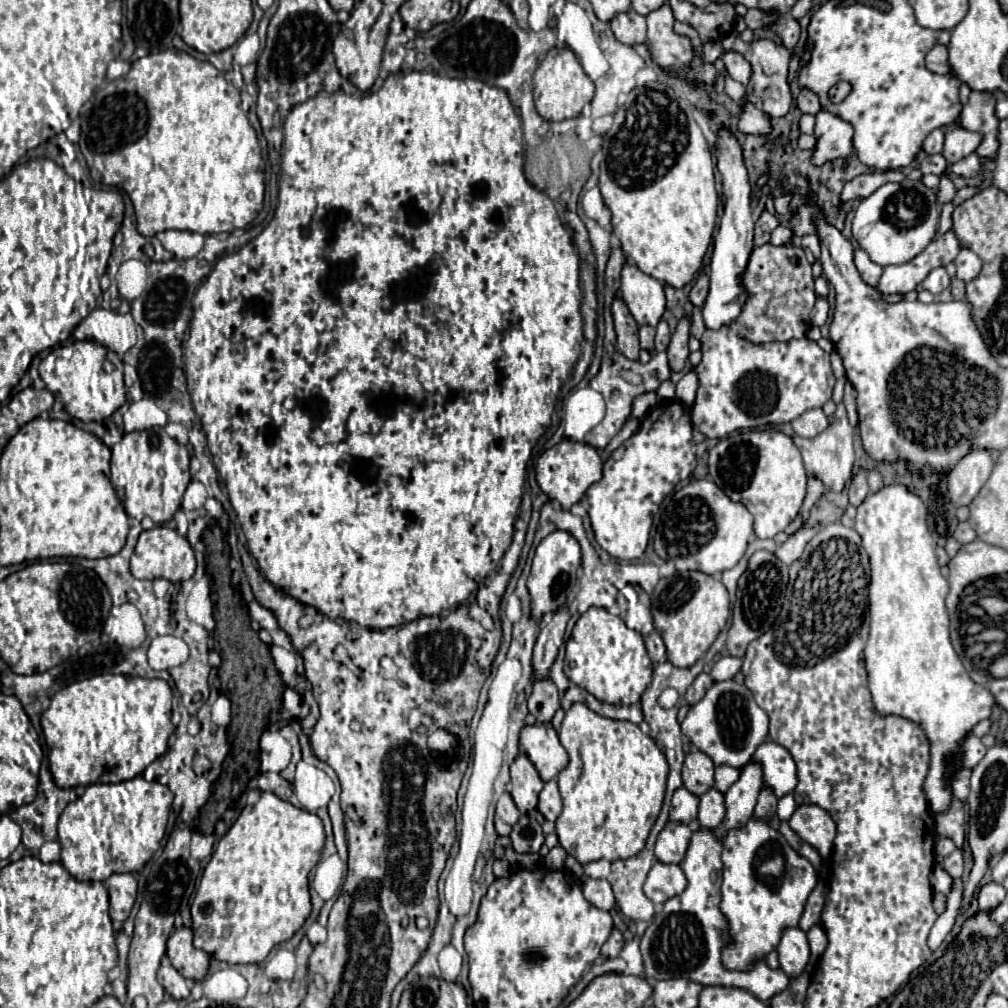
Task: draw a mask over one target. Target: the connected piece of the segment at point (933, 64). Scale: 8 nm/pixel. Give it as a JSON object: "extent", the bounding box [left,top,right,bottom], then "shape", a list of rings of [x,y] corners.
{"extent":[926,45,950,73],"shape":[[[936,45],[926,55],[926,69],[932,73],[950,73],[948,67],[948,51],[944,45]]]}

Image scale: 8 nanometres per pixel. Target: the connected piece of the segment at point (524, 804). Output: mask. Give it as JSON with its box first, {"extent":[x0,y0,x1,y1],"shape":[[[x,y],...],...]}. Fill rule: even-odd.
{"extent":[510,755,544,815],"shape":[[[518,755],[516,761],[510,765],[510,795],[516,803],[516,807],[524,815],[534,815],[538,807],[538,795],[544,787],[544,781],[540,779],[538,771],[530,763],[526,755]]]}

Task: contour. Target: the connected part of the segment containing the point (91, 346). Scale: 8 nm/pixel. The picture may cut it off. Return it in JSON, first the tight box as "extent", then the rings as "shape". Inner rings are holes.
{"extent":[40,341,126,421],"shape":[[[74,341],[70,345],[58,345],[40,363],[40,377],[54,395],[62,397],[66,411],[84,421],[104,421],[126,401],[124,375],[120,371],[106,373],[104,363],[108,361],[108,349],[94,341]]]}

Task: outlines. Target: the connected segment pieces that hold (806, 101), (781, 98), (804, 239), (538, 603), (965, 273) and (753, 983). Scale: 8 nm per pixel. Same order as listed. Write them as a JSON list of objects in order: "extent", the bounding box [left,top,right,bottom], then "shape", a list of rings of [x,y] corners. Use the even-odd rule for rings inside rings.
[{"extent":[796,89,822,115],"shape":[[[802,89],[802,93],[798,95],[796,101],[798,101],[798,107],[800,107],[802,113],[812,113],[812,115],[816,115],[816,113],[822,111],[822,105],[820,105],[818,95],[816,95],[814,91],[810,91],[810,89]]]},{"extent":[722,31,792,117],"shape":[[[730,31],[722,39],[722,48],[724,52],[742,53],[750,62],[753,72],[747,85],[747,100],[752,101],[756,109],[764,111],[770,117],[784,117],[792,107],[792,91],[790,91],[790,83],[788,83],[788,63],[790,63],[792,53],[782,43],[774,43],[772,39],[758,39],[752,43],[736,41],[736,31]],[[763,77],[766,77],[766,81],[762,79]]]},{"extent":[785,235,821,261],"shape":[[[794,235],[792,241],[785,245],[786,247],[803,247],[808,248],[815,257],[815,260],[818,261],[820,259],[821,248],[819,243],[819,238],[817,235],[804,235],[802,237],[798,237]]]},{"extent":[528,531,580,621],"shape":[[[566,531],[550,533],[538,547],[532,559],[532,571],[528,577],[528,593],[530,593],[530,613],[532,619],[542,621],[544,615],[556,613],[560,607],[568,605],[574,597],[574,589],[578,583],[578,567],[580,567],[580,547],[578,541]]]},{"extent":[954,249,982,283],"shape":[[[962,249],[962,251],[958,253],[958,257],[954,259],[954,263],[956,263],[956,269],[958,269],[956,277],[962,279],[964,283],[974,281],[974,279],[980,275],[982,259],[978,259],[978,255],[972,253],[970,249]]]},{"extent":[640,829,790,1003],"shape":[[[698,829],[692,835],[690,847],[686,851],[684,861],[680,863],[688,887],[682,895],[676,895],[674,899],[668,899],[664,903],[664,909],[654,915],[650,927],[642,935],[640,951],[644,961],[644,979],[648,981],[662,981],[672,977],[690,979],[694,983],[700,983],[704,987],[718,985],[718,987],[740,987],[754,997],[758,997],[764,1003],[770,1003],[774,995],[782,993],[790,979],[782,969],[770,969],[764,961],[754,967],[754,971],[746,975],[738,975],[738,971],[726,971],[720,963],[720,949],[726,941],[726,919],[722,919],[722,913],[718,911],[718,895],[722,885],[723,863],[720,859],[723,844],[716,841],[712,831]]]}]

